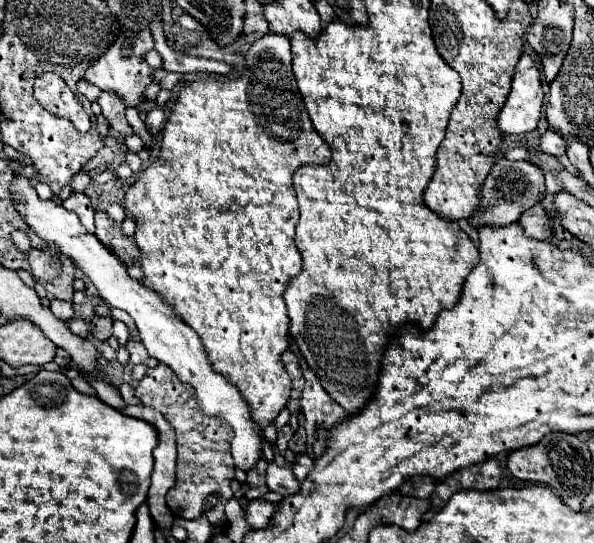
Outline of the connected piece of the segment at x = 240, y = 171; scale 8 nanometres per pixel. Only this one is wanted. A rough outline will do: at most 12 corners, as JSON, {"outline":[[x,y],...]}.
{"outline":[[290,39],[182,83],[124,197],[144,285],[266,427],[292,379]]}

